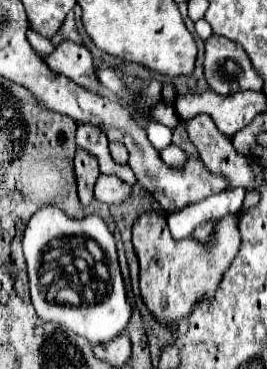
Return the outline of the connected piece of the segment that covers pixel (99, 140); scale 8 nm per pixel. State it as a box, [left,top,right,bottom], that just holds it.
[77,125,137,185]

